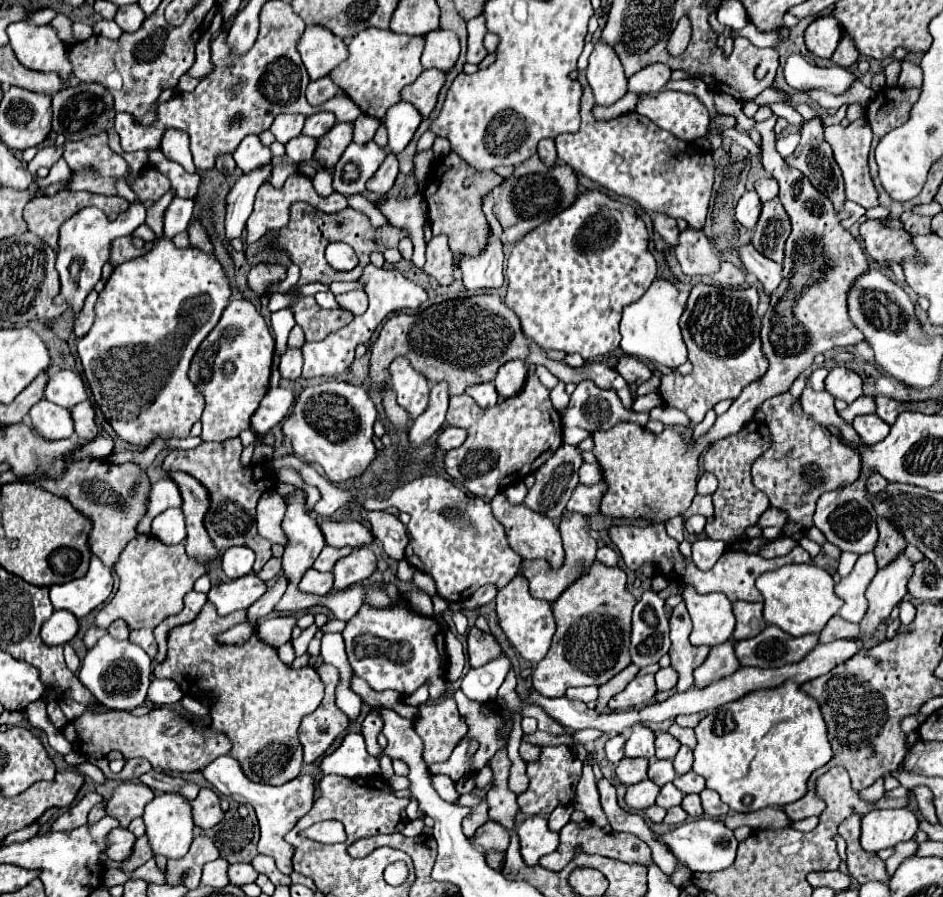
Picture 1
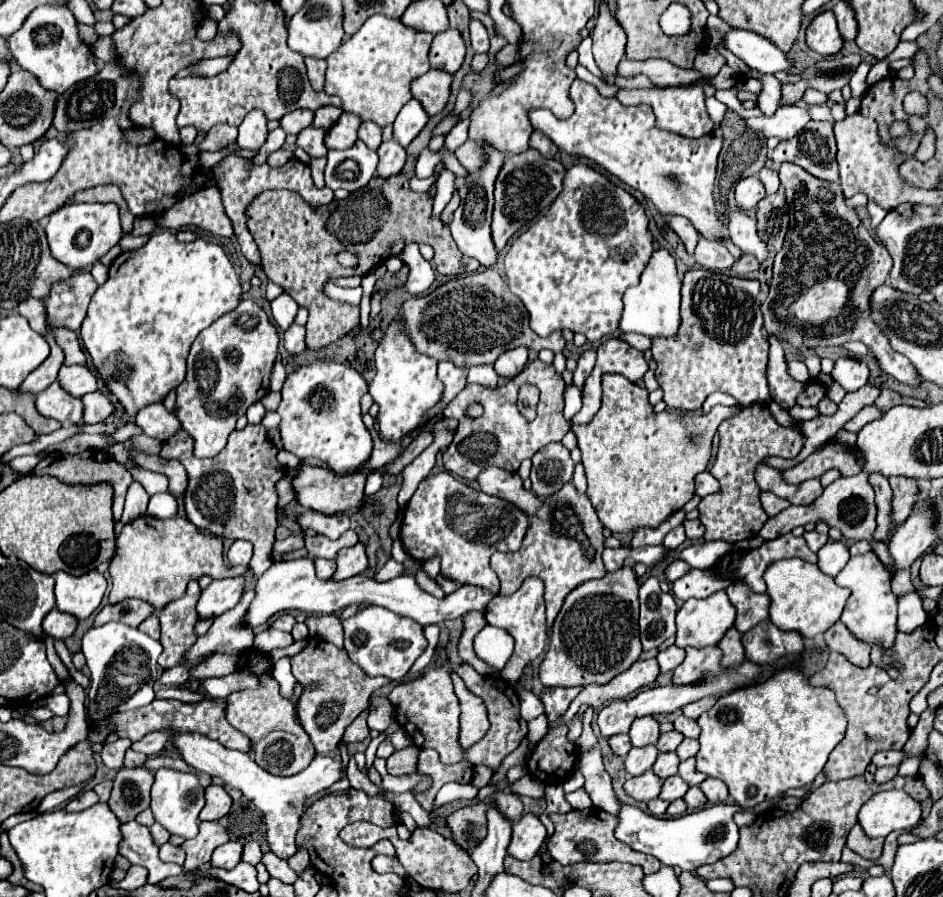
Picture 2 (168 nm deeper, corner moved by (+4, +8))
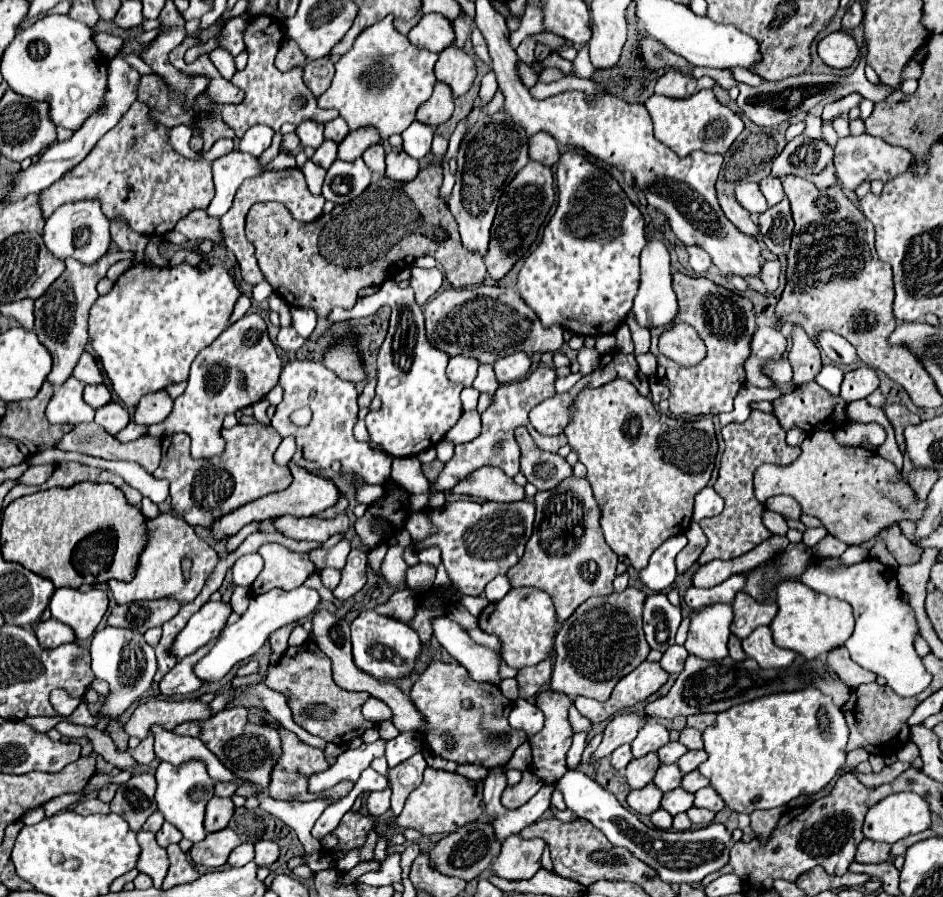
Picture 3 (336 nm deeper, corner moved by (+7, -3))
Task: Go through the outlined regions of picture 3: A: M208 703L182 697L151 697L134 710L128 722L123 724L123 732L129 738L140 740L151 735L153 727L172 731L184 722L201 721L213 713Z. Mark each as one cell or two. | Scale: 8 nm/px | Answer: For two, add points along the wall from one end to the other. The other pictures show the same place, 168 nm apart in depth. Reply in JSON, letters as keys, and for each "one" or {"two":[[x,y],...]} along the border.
{"A":"one"}

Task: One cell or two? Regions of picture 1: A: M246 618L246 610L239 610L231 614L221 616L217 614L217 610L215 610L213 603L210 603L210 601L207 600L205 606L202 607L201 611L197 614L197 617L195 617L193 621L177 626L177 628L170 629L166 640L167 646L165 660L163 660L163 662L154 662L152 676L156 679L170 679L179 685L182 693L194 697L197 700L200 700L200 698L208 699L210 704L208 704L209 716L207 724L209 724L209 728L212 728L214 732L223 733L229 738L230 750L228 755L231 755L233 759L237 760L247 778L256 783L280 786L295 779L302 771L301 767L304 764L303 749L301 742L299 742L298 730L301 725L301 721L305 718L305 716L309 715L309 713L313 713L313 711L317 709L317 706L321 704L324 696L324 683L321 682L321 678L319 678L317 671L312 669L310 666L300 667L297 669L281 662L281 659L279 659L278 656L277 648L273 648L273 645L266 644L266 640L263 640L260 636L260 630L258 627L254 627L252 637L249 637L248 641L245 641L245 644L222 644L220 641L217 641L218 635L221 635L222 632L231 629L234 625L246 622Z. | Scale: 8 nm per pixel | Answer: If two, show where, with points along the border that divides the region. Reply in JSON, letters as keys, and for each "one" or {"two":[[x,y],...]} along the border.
{"A":"one"}

